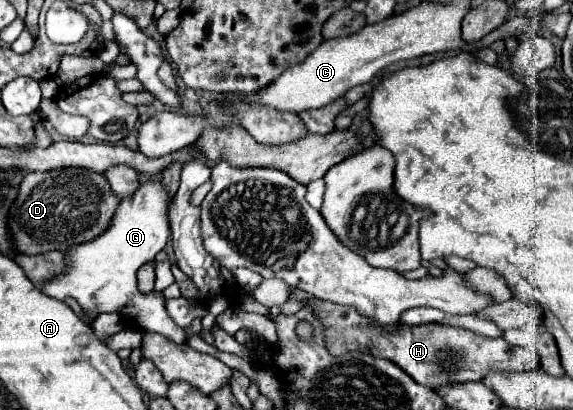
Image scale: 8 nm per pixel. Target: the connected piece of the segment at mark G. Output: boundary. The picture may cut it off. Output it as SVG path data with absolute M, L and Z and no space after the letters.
M145 182L139 186L139 190L131 196L131 198L125 198L121 200L119 208L117 208L117 214L113 218L113 226L109 226L109 230L105 230L105 234L101 234L99 238L91 240L91 242L83 242L83 246L73 246L69 252L67 252L67 270L61 278L53 278L49 282L43 284L43 292L47 296L53 296L57 300L63 300L67 296L75 298L81 308L89 314L89 316L97 316L101 312L119 312L121 316L125 318L139 318L139 326L143 330L151 330L151 332L157 332L157 334L163 334L163 336L169 336L169 338L185 338L185 330L179 328L165 312L165 298L159 294L159 292L151 292L147 296L139 294L137 292L137 270L145 264L145 262L151 262L157 252L163 250L163 246L167 244L167 236L169 236L169 218L167 218L167 208L169 208L169 202L171 198L167 196L167 192L163 190L161 182Z

